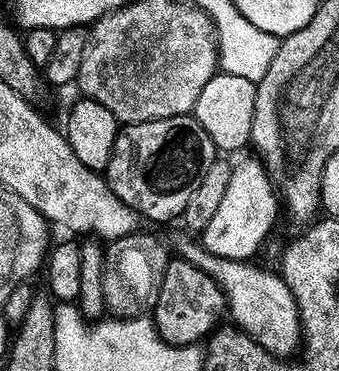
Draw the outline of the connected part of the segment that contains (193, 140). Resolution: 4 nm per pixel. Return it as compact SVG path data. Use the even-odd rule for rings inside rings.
M191 113L169 118L152 118L148 122L125 125L117 133L108 161L106 181L108 187L118 196L118 200L122 200L131 210L136 211L141 219L168 222L171 218L179 219L183 215L194 188L198 188L202 176L206 176L210 164L215 162L217 157L217 148L210 136L206 136L206 128L202 128L202 124L198 124L198 120Z

